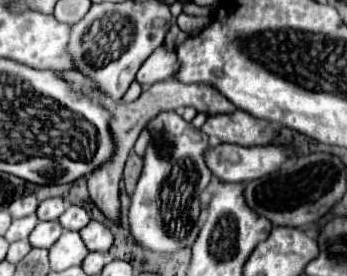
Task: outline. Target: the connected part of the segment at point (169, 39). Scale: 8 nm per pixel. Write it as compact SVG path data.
M172 25L170 31L168 31L168 35L166 35L164 45L168 45L168 49L176 49L176 47L186 39L186 37L188 37L188 35L186 35L184 31L180 31L178 25Z

